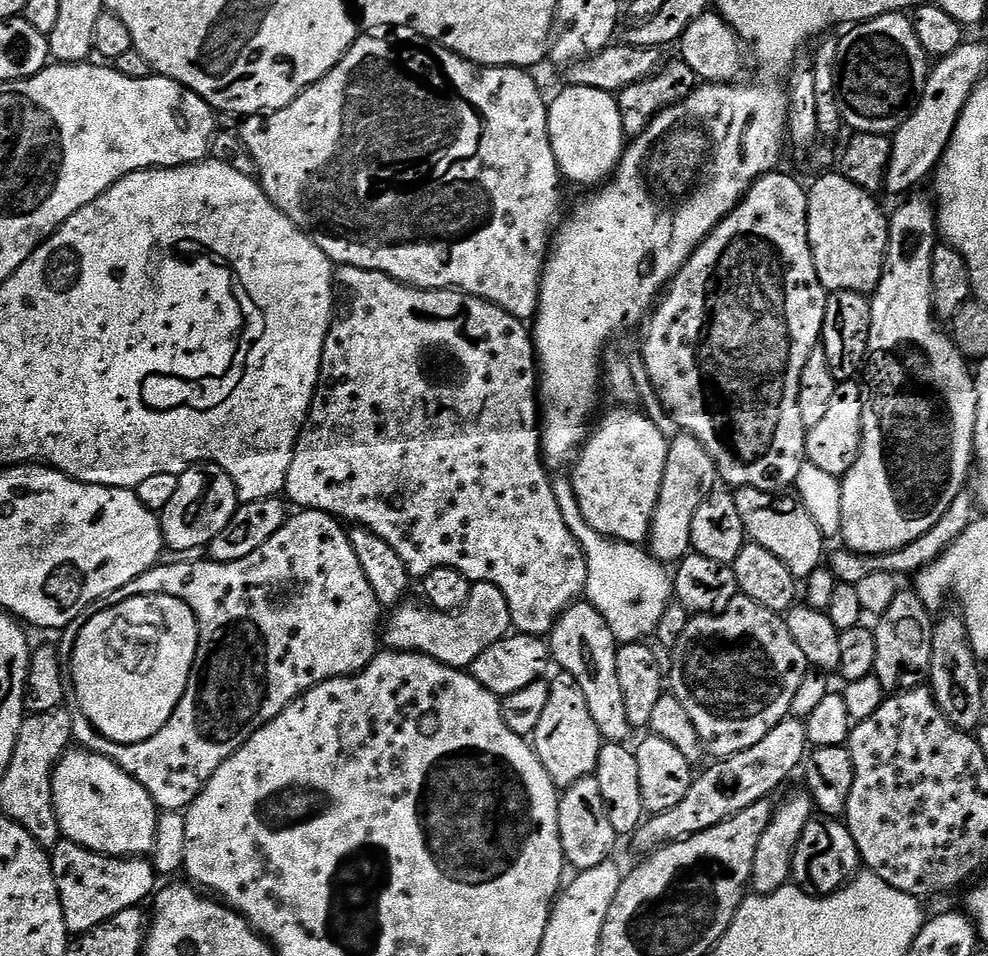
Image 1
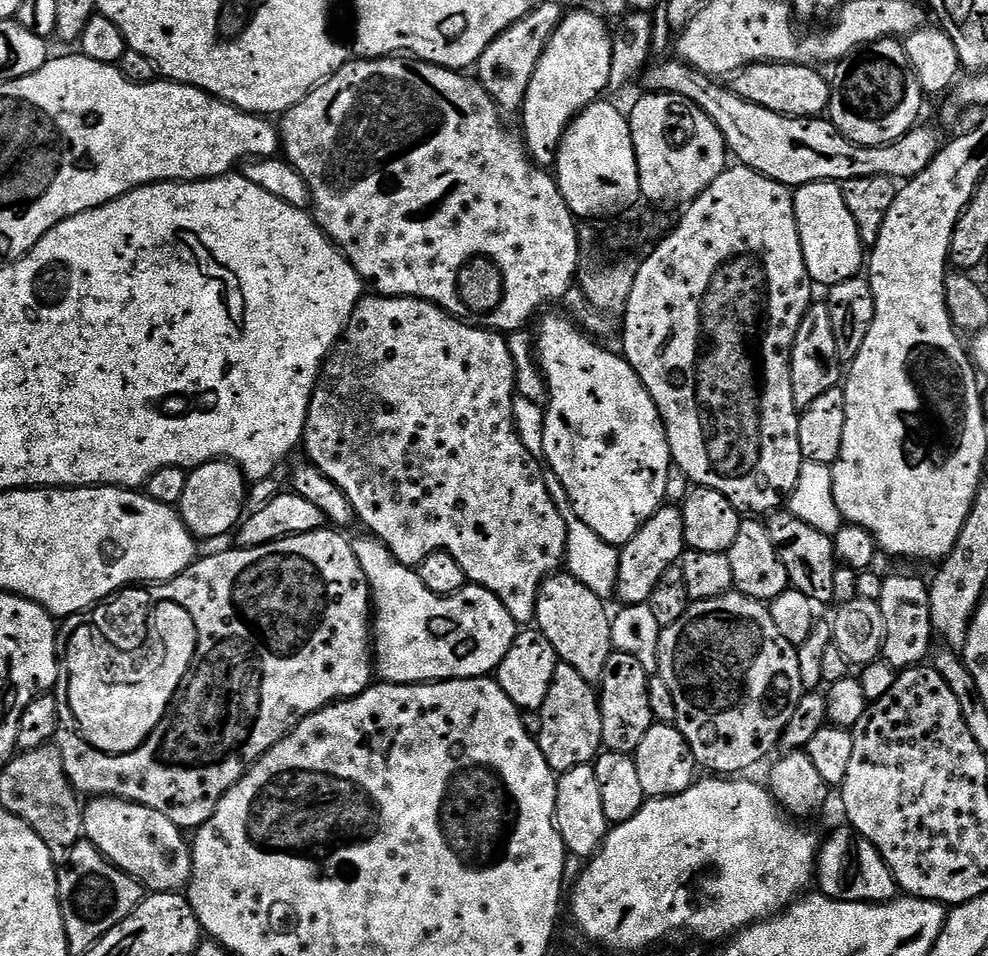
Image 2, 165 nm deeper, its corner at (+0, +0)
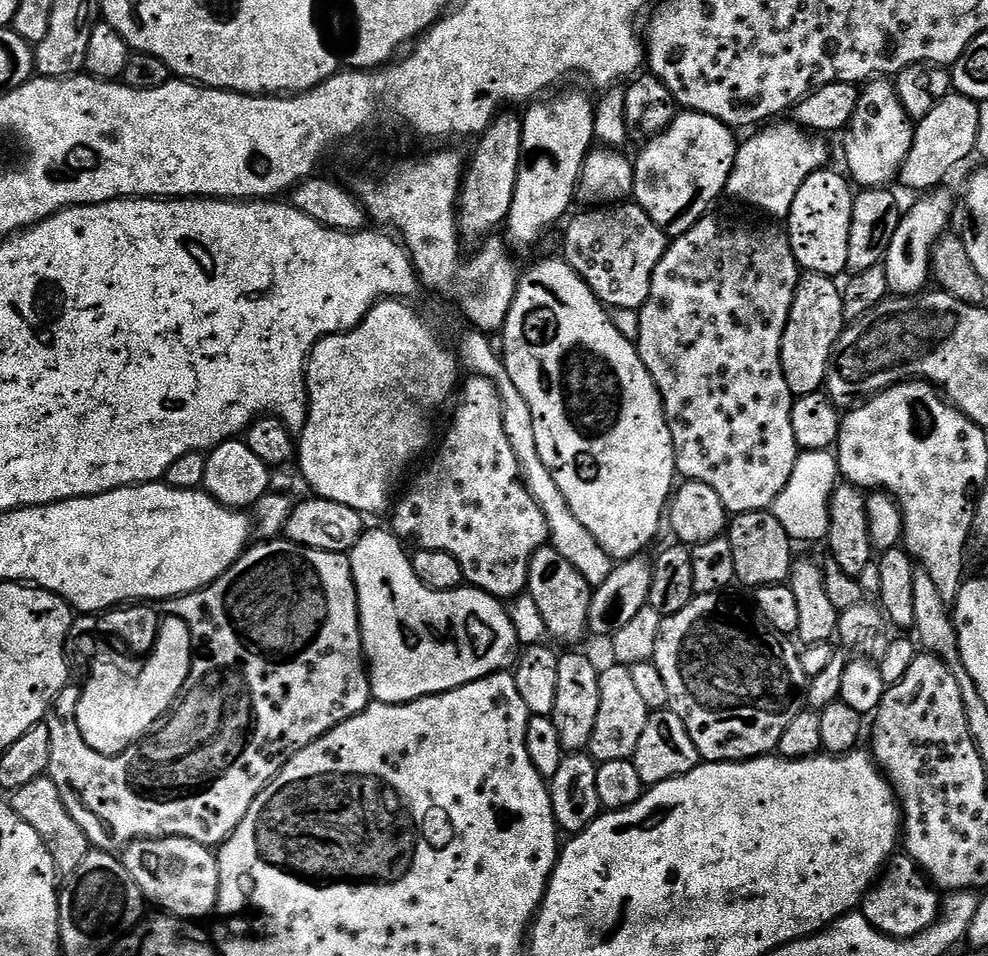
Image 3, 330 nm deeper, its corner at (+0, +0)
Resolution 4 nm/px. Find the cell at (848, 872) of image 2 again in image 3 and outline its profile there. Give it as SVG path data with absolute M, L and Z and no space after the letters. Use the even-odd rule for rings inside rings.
M900 854L894 862L884 869L879 880L872 885L862 901L862 915L870 926L874 926L882 934L893 936L895 940L905 940L917 936L931 924L936 923L941 911L941 893L930 883L918 865L907 856Z

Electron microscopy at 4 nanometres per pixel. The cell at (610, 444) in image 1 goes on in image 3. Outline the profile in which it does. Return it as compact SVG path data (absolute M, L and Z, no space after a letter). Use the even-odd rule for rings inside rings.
M563 258L540 260L528 273L525 271L521 275L520 283L516 285L514 302L510 306L510 314L502 329L502 337L504 336L502 359L506 366L506 374L510 374L510 382L514 382L514 386L518 386L518 394L522 394L522 398L526 398L526 406L530 406L530 414L534 418L534 442L538 442L538 458L542 458L546 470L550 470L550 474L554 478L558 490L562 490L562 498L566 498L574 518L578 518L578 522L582 522L582 526L586 526L586 530L590 530L590 534L596 539L598 546L602 546L602 550L606 550L606 554L611 556L613 561L619 562L628 560L631 556L641 555L645 551L644 547L659 534L660 520L662 524L666 516L666 509L670 504L670 497L674 492L672 479L677 479L678 473L674 442L658 386L646 370L635 343L628 341L618 332L618 327L614 326L609 313L609 309L601 304L597 296L590 290L590 286L586 286L586 282L568 265L567 260Z

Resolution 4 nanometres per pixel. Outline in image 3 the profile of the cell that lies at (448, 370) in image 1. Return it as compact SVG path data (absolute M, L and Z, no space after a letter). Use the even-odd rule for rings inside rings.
M472 374L467 379L459 389L452 425L449 426L436 457L413 478L404 497L395 501L390 512L390 528L401 541L413 540L417 549L442 550L450 554L462 566L464 579L471 587L480 588L501 601L508 602L527 589L528 567L532 556L550 540L548 523L546 514L542 514L538 502L524 485L514 446L510 446L510 438L506 438L499 390L485 376Z

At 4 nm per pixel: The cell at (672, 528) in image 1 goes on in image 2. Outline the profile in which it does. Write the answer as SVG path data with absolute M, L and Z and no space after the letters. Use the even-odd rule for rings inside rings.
M662 506L647 520L630 538L628 544L619 549L619 580L616 583L615 597L620 598L623 605L647 603L654 586L662 578L672 564L677 563L686 551L684 543L684 513L679 507Z

